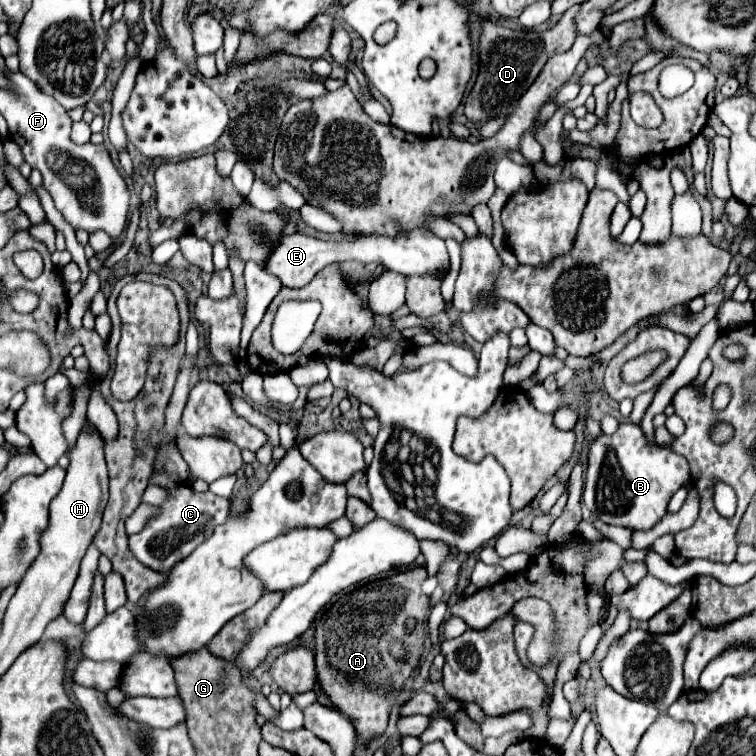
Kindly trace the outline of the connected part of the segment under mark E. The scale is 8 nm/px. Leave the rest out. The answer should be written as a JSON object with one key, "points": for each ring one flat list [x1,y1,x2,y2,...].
{"points":[[413,230,411,234,389,238,389,236,345,236,341,242,323,242,305,234,283,234,281,240,269,252,269,260,265,260,263,270,277,276,283,286,287,288,301,288,327,264,331,262,345,262,345,260,359,260,359,262,381,262,393,272,401,272,405,276,421,276,421,274,439,274,445,276,449,272,449,254,445,242,435,234,425,230]]}

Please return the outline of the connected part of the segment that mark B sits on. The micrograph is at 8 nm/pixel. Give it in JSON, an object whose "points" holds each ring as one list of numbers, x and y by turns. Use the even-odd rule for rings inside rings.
{"points":[[619,422,613,436,599,434,587,444,583,502,601,522,651,530,665,516,669,498,689,482,687,460,669,448,649,446,641,428,631,422]]}

